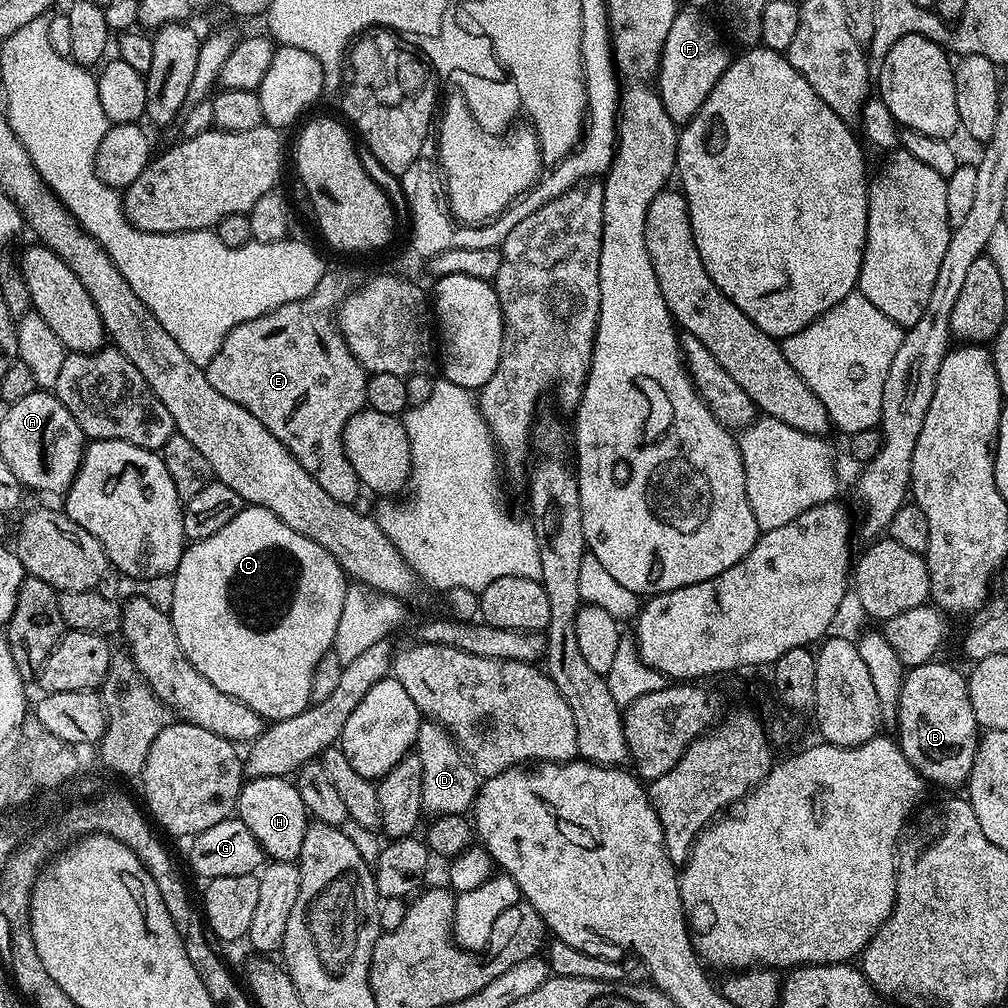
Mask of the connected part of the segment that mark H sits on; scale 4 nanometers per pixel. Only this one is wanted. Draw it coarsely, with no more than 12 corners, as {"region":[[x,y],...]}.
{"region":[[282,776],[245,779],[238,819],[269,861],[299,861],[310,817]]}

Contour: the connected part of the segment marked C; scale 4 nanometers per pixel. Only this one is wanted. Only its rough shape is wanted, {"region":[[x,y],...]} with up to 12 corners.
{"region":[[246,506],[170,583],[194,670],[268,722],[309,707],[349,581]]}

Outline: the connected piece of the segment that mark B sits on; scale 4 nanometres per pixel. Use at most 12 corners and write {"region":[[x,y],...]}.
{"region":[[905,671],[894,728],[929,785],[968,783],[981,733],[967,675]]}

